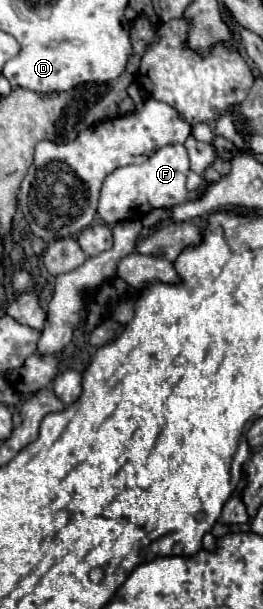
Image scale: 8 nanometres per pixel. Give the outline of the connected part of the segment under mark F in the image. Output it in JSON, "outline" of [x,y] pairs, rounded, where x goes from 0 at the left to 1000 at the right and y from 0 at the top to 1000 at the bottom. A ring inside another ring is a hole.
{"outline":[[[646,236],[608,243],[563,266],[494,269],[433,279],[403,289],[380,315],[373,351],[403,368],[441,368],[456,361],[510,361],[570,348],[578,342],[646,342],[692,335],[722,325],[707,312],[707,286],[722,279],[715,253],[692,236]]]}

